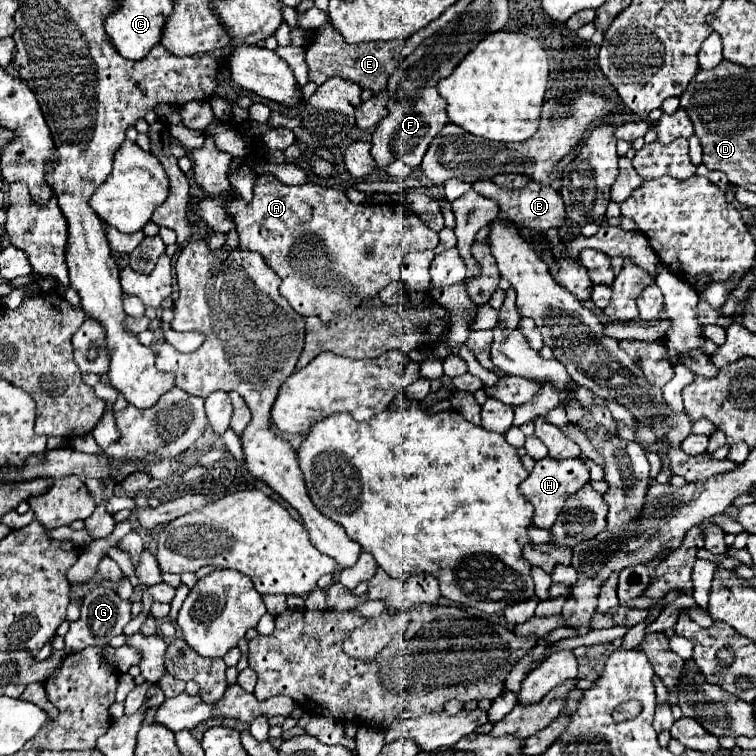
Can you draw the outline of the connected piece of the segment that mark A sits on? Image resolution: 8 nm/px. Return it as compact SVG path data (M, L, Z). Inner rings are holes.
M205 134L203 148L193 150L193 178L201 192L211 200L221 200L223 208L235 222L239 234L239 248L257 252L265 258L267 266L275 270L281 278L281 296L295 308L301 316L319 316L323 322L329 322L337 312L351 312L365 298L379 294L389 282L401 278L401 262L409 252L433 250L439 244L439 234L425 226L417 214L407 210L401 202L383 202L383 204L351 204L343 190L325 188L325 186L287 186L279 182L273 174L257 174L253 186L253 200L247 202L241 196L233 194L229 182L229 168L235 160L229 152L219 152L215 148L215 138Z

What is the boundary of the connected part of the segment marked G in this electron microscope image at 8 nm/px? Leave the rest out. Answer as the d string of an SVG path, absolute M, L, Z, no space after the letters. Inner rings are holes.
M93 588L85 598L81 606L81 616L77 622L71 622L69 632L65 634L65 652L81 652L87 646L107 646L109 640L117 634L123 634L125 624L131 620L131 600L123 600L117 592L111 592L111 588Z

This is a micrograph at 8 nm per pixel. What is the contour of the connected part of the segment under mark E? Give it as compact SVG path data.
M325 24L315 30L311 46L305 48L305 62L309 68L309 82L315 82L321 86L325 80L339 76L343 80L351 80L359 84L361 88L371 90L373 94L387 90L387 80L403 60L401 48L407 40L391 40L391 42L367 42L367 44L355 44L349 46L339 32L335 32L333 24Z

